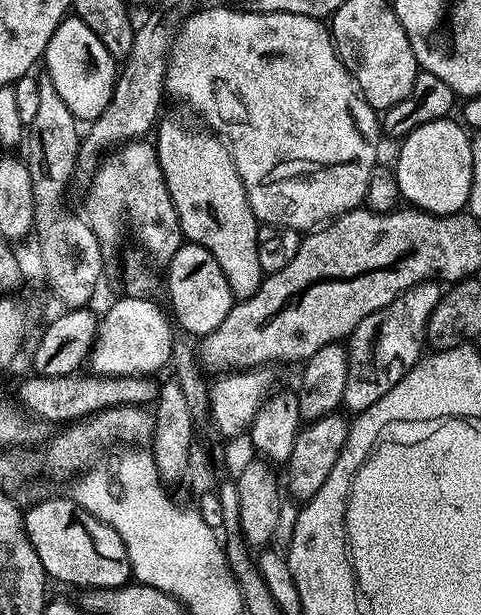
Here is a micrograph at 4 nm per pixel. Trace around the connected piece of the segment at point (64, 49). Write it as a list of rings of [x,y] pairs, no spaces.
[[[66,17],[51,33],[51,41],[43,56],[43,67],[46,67],[47,78],[55,85],[59,97],[67,104],[67,109],[78,121],[97,119],[107,109],[113,96],[119,74],[118,60],[113,59],[107,46],[78,17]]]

